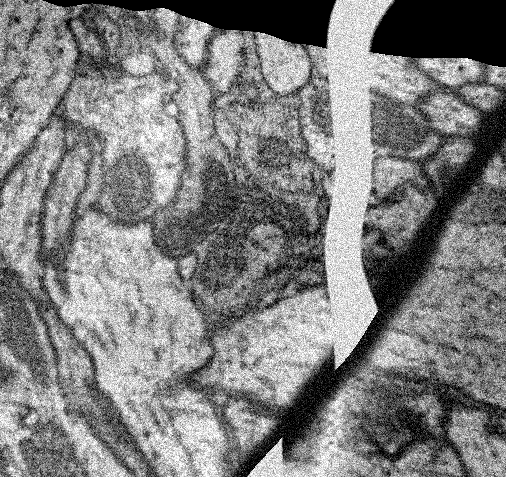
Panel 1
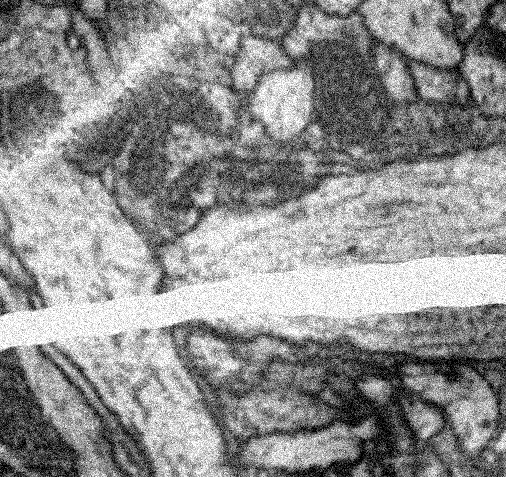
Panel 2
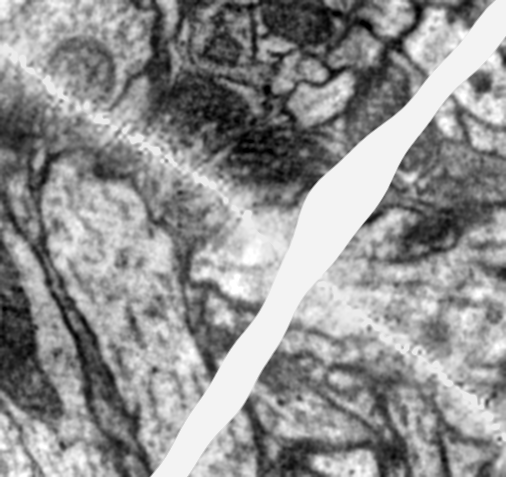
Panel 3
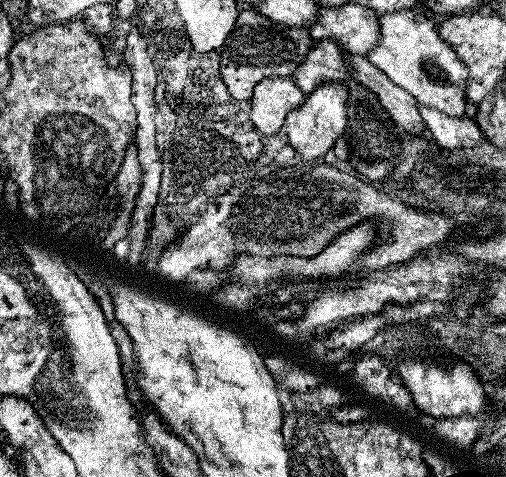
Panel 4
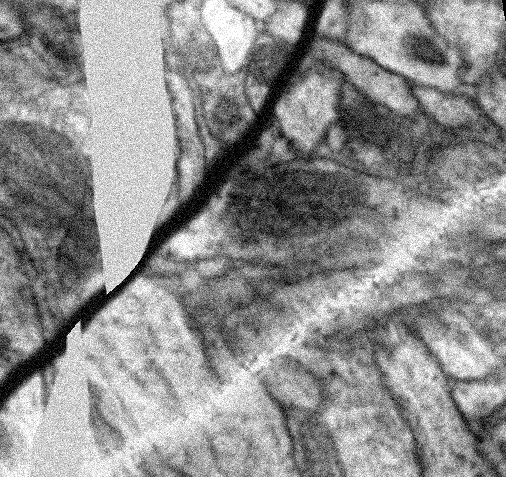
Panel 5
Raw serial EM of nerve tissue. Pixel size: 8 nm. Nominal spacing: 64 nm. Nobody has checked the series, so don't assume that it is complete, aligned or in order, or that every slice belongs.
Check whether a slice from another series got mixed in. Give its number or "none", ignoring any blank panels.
none

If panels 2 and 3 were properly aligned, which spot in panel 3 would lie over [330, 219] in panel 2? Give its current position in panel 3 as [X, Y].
[370, 244]

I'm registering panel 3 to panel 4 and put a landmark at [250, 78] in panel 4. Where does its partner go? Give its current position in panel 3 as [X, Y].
[276, 46]

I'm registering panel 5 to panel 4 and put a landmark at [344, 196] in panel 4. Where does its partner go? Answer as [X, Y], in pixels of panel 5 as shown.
[341, 188]

